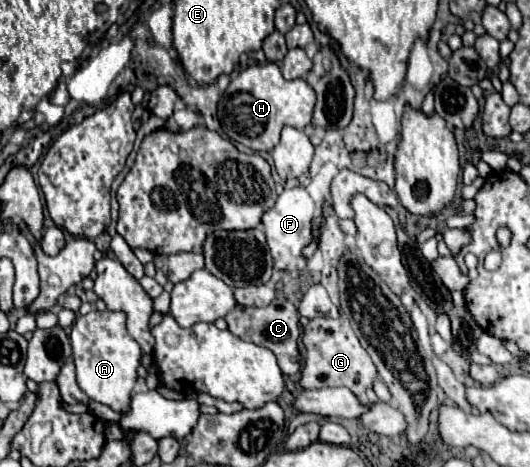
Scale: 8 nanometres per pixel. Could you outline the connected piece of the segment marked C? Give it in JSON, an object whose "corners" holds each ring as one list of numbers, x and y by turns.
{"corners":[[283,295,275,297,271,305,267,307,235,307,227,317,229,331,237,335,243,341,251,341,255,345,267,347,275,353,279,367,285,375,295,375,301,371,301,353,299,353,299,337,301,337,301,325,299,325,299,313,293,303,289,303]]}

